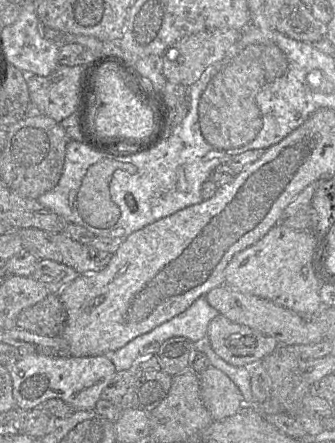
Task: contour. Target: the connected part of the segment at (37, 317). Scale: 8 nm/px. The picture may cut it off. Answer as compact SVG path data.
M57 294L24 309L17 317L17 328L44 336L61 336L66 323L66 310Z

